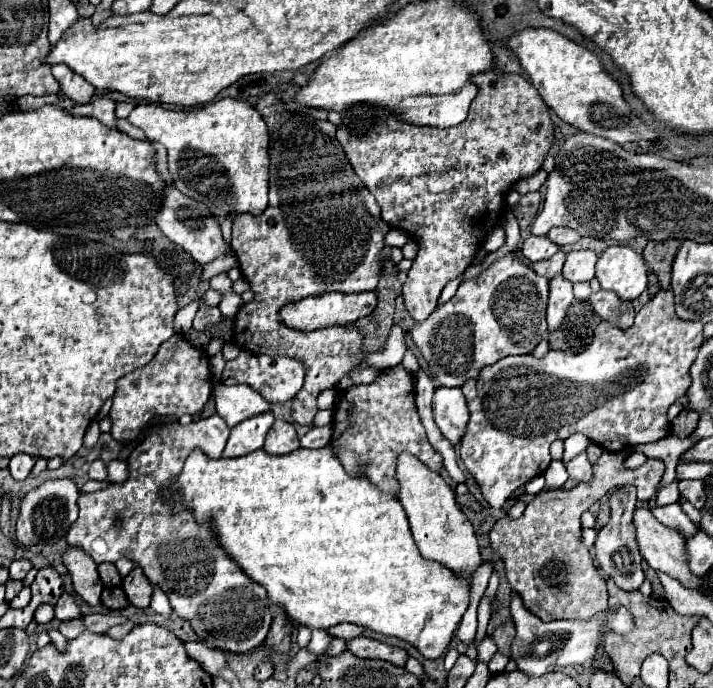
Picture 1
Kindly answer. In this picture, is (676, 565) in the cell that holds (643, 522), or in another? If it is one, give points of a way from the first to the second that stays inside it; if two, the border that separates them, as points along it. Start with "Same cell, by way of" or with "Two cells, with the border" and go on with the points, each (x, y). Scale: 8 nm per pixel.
Same cell, by way of (674, 564)

